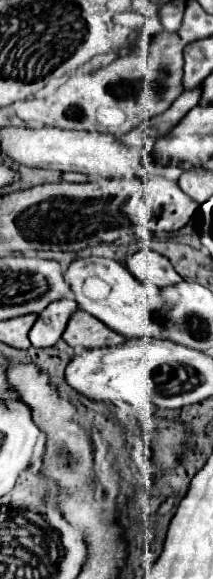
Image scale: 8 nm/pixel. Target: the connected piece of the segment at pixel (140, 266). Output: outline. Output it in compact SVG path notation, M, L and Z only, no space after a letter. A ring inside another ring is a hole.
M151 249L137 251L135 255L131 255L127 259L125 265L131 271L131 275L135 275L143 285L173 287L173 285L183 281L177 275L177 271L173 271L171 263L163 255L151 251Z

